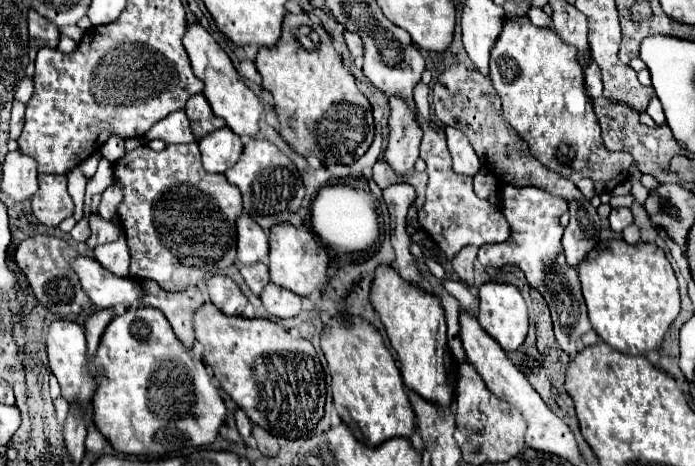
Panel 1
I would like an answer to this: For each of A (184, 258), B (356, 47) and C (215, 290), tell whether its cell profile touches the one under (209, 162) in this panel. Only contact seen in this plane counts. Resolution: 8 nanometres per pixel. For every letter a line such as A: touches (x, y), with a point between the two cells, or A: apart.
A: touches (202, 163)
B: apart
C: apart

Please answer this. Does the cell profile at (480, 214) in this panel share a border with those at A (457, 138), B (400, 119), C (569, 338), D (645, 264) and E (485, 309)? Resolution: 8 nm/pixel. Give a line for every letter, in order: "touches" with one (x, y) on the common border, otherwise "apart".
A: touches (451, 158)
B: touches (421, 140)
C: touches (507, 225)
D: apart
E: apart

